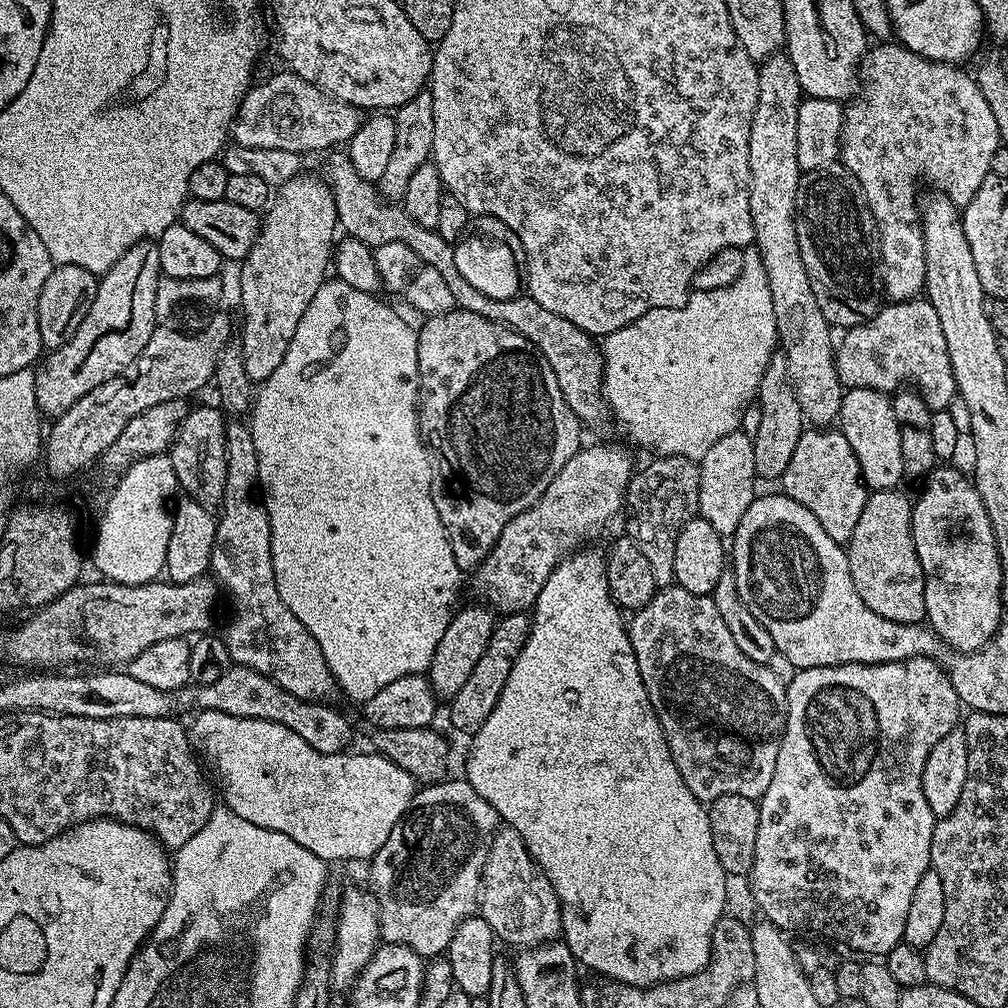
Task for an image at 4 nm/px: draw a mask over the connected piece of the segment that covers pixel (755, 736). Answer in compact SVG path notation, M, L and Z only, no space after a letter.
M679 586L661 588L653 600L646 606L635 609L636 616L627 621L630 646L634 646L634 658L638 658L638 674L642 674L642 682L646 686L646 694L650 694L650 702L658 714L658 722L666 734L666 742L670 746L670 754L674 758L674 766L678 766L678 774L682 774L682 782L701 802L711 802L726 794L742 794L742 798L759 801L764 795L766 786L770 786L770 778L774 778L774 762L778 762L778 750L784 737L786 714L788 713L788 689L767 664L754 662L754 658L746 658L742 650L730 634L726 622L722 622L722 614L718 614L718 606L714 606L711 596L690 594L690 590L682 590Z

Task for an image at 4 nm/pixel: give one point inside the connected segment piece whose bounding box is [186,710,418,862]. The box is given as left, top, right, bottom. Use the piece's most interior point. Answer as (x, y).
(342, 806)

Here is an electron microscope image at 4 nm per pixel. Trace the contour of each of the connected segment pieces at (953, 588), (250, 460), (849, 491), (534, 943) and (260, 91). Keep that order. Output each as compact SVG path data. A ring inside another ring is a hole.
M937 466L923 477L920 497L915 497L912 506L912 537L924 575L927 627L953 652L973 652L986 646L1001 626L1002 570L998 562L998 546L994 542L994 526L990 526L990 517L986 515L986 506L982 506L982 498L978 498L975 483L969 477L967 480L958 469L948 467L952 466Z
M240 418L233 419L226 430L226 490L224 502L218 509L210 572L217 585L227 595L228 592L232 595L232 621L229 622L228 629L222 632L222 638L226 642L226 650L230 650L233 665L269 676L275 684L282 686L282 690L303 700L332 702L335 701L335 696L341 695L340 685L336 683L330 666L326 666L326 658L322 658L318 642L310 634L310 630L306 630L302 622L298 622L298 618L290 614L286 602L282 602L276 589L270 522L264 509L258 478L258 450L254 450L251 427Z
M812 426L803 432L784 471L783 484L783 495L794 498L794 502L802 502L834 542L847 545L870 492L860 476L858 458L854 458L850 442L846 442L839 430L832 426Z
M504 826L492 837L492 847L488 849L488 857L484 863L484 873L480 879L479 915L492 927L497 941L517 944L517 949L539 948L540 945L555 941L561 935L560 903L554 894L554 886L550 886L550 878L538 870L538 865L513 828Z
M281 70L269 80L253 83L242 98L232 120L230 136L242 146L266 150L290 150L307 154L335 149L347 145L348 140L360 129L361 109L334 98L329 92L311 84L298 74Z

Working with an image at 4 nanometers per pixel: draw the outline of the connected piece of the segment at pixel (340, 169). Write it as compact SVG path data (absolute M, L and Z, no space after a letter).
M332 150L327 156L326 183L332 190L336 203L336 222L344 236L358 238L358 242L366 242L373 249L386 246L386 242L402 242L410 246L421 265L442 274L450 294L454 294L456 308L465 308L467 312L482 314L482 318L490 318L507 328L513 328L542 353L546 362L550 362L550 370L554 370L558 378L558 386L562 386L562 394L570 410L574 410L579 420L588 425L602 419L604 412L606 416L602 352L593 337L574 326L574 322L566 322L566 318L558 318L558 314L545 310L530 295L521 294L509 300L495 300L474 290L474 286L470 286L470 282L458 274L458 266L454 266L454 247L450 246L449 240L438 235L435 228L418 226L418 222L406 214L403 206L381 196L379 187L373 181L362 178L362 174L354 170L354 162L350 162L347 151Z

